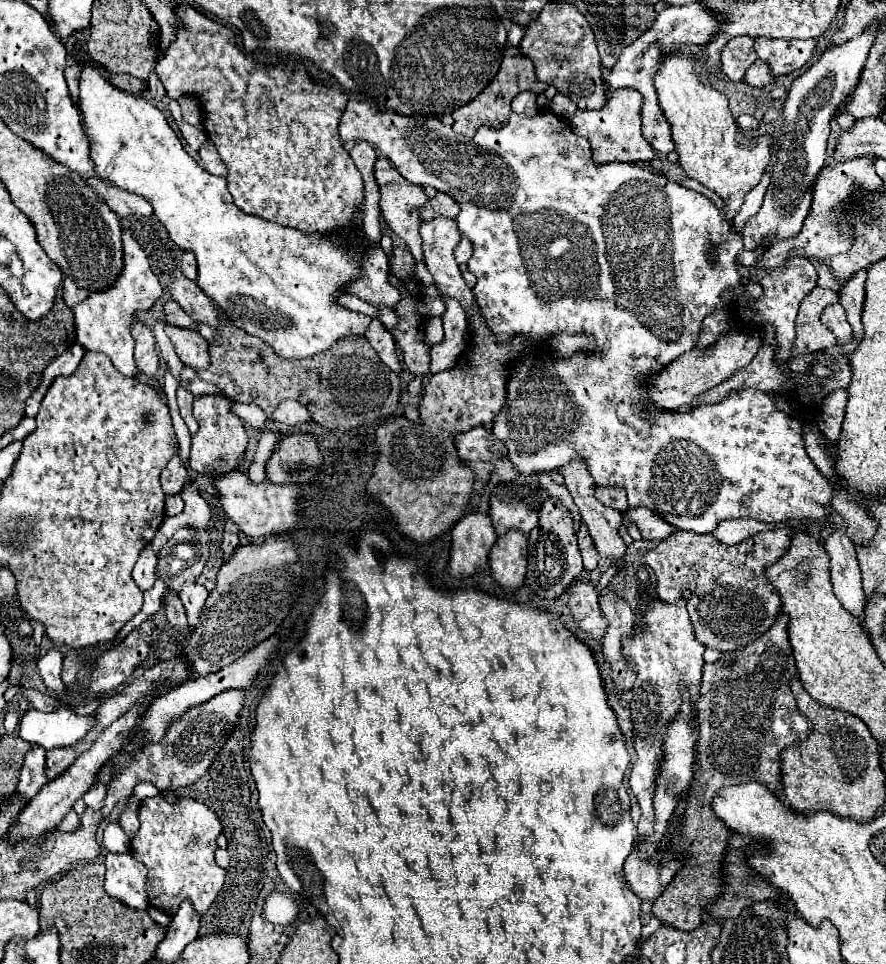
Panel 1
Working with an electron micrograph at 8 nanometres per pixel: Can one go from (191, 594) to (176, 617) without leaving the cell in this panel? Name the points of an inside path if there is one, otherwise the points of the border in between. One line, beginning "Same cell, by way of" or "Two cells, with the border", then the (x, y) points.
Two cells, with the border (179, 596), (180, 601), (182, 601), (184, 607), (186, 608), (186, 615), (189, 623), (189, 631)

